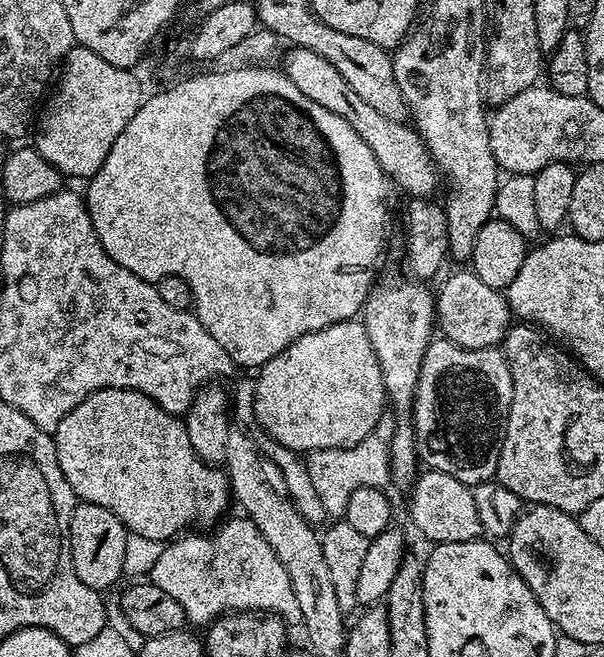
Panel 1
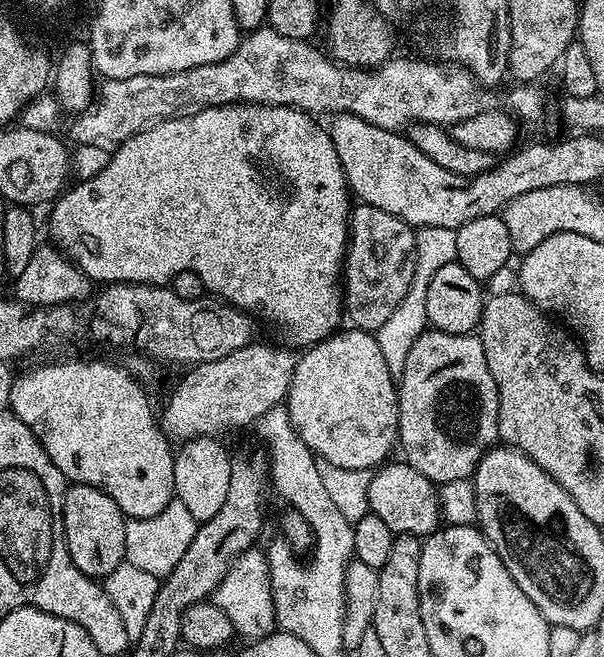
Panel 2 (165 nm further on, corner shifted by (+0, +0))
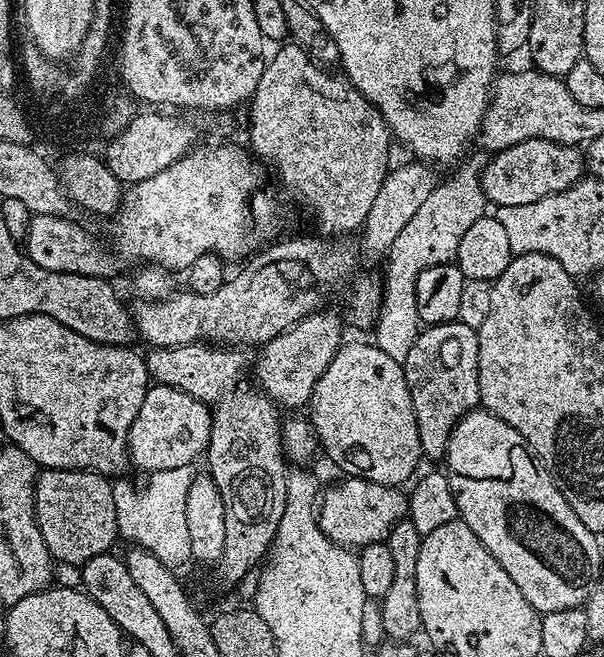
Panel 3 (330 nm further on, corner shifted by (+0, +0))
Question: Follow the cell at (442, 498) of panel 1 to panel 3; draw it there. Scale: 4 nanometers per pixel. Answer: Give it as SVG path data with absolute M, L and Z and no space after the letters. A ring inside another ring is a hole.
M349 476L341 479L341 484L333 488L325 487L318 500L318 519L320 528L327 534L335 544L341 544L343 548L359 550L368 544L378 544L387 541L392 527L398 521L405 519L408 515L408 496L399 487L391 484L379 484L363 480L357 476Z

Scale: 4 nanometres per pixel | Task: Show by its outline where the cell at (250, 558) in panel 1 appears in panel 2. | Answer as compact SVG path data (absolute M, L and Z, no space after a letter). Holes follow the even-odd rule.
M259 547L247 548L226 570L226 578L217 586L214 602L230 618L233 629L249 641L268 636L277 627L276 598L272 595L272 575L268 569L268 557Z

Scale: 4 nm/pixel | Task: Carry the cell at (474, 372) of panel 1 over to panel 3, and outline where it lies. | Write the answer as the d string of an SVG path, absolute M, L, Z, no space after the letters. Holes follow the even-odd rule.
M465 322L451 324L434 324L425 327L409 350L403 362L406 386L414 406L418 422L420 451L425 457L443 461L448 450L448 439L454 426L468 412L480 404L480 387L478 386L478 338L477 329Z

